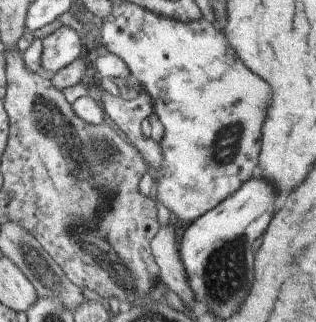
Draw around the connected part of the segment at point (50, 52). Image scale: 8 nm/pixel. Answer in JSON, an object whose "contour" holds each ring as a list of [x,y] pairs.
{"contour":[[[62,25],[42,39],[42,54],[36,66],[58,72],[87,49],[78,32]]]}

